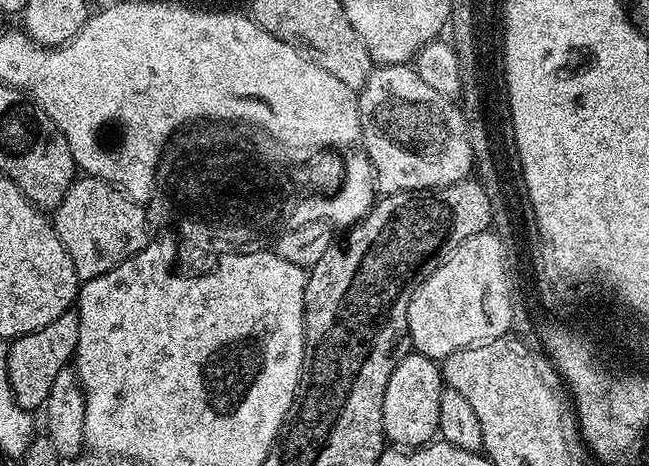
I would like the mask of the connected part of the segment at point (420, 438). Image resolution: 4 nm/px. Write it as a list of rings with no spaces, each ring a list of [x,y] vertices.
[[[409,351],[400,359],[398,366],[394,366],[394,374],[390,374],[390,382],[386,382],[386,398],[382,398],[382,426],[384,435],[393,445],[405,450],[422,448],[437,439],[438,426],[438,398],[442,387],[442,368],[435,360],[423,356],[421,352]]]

